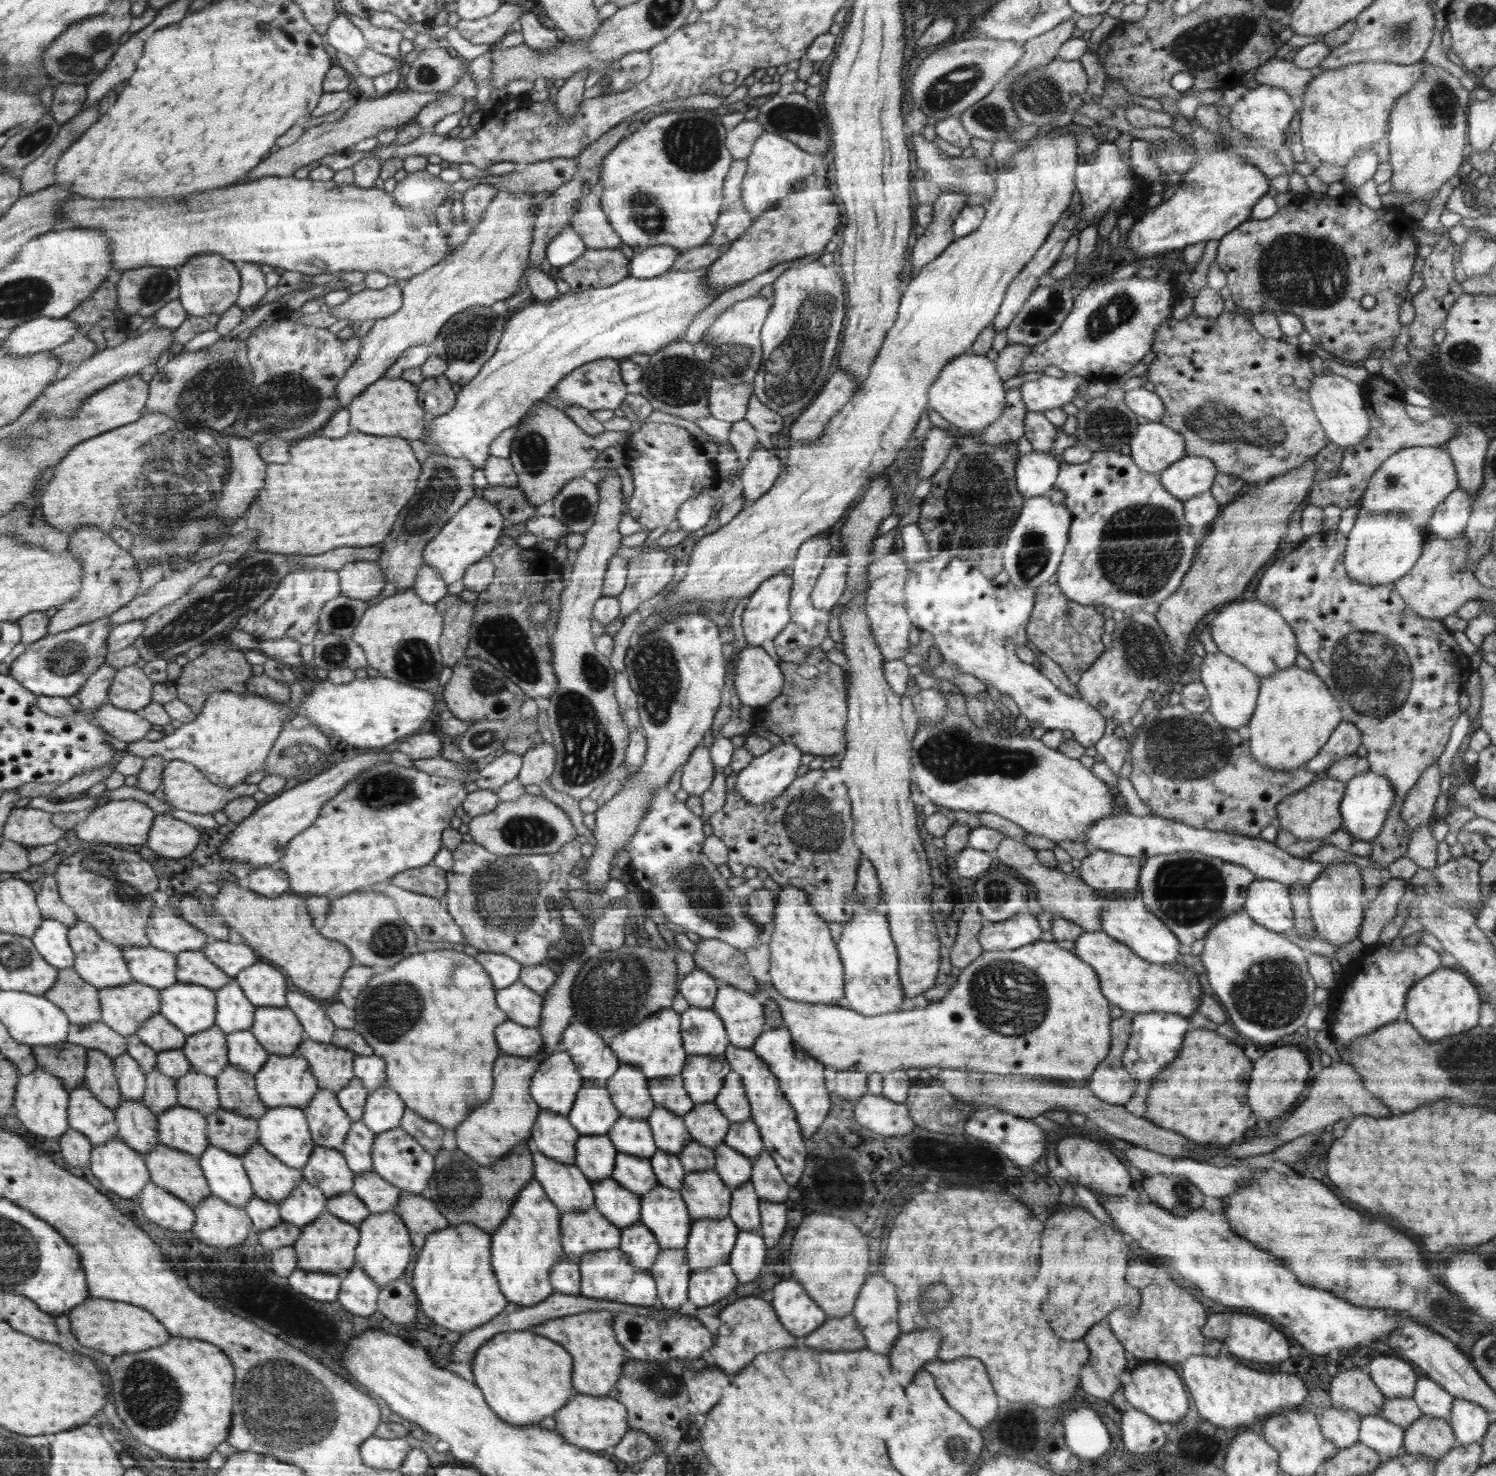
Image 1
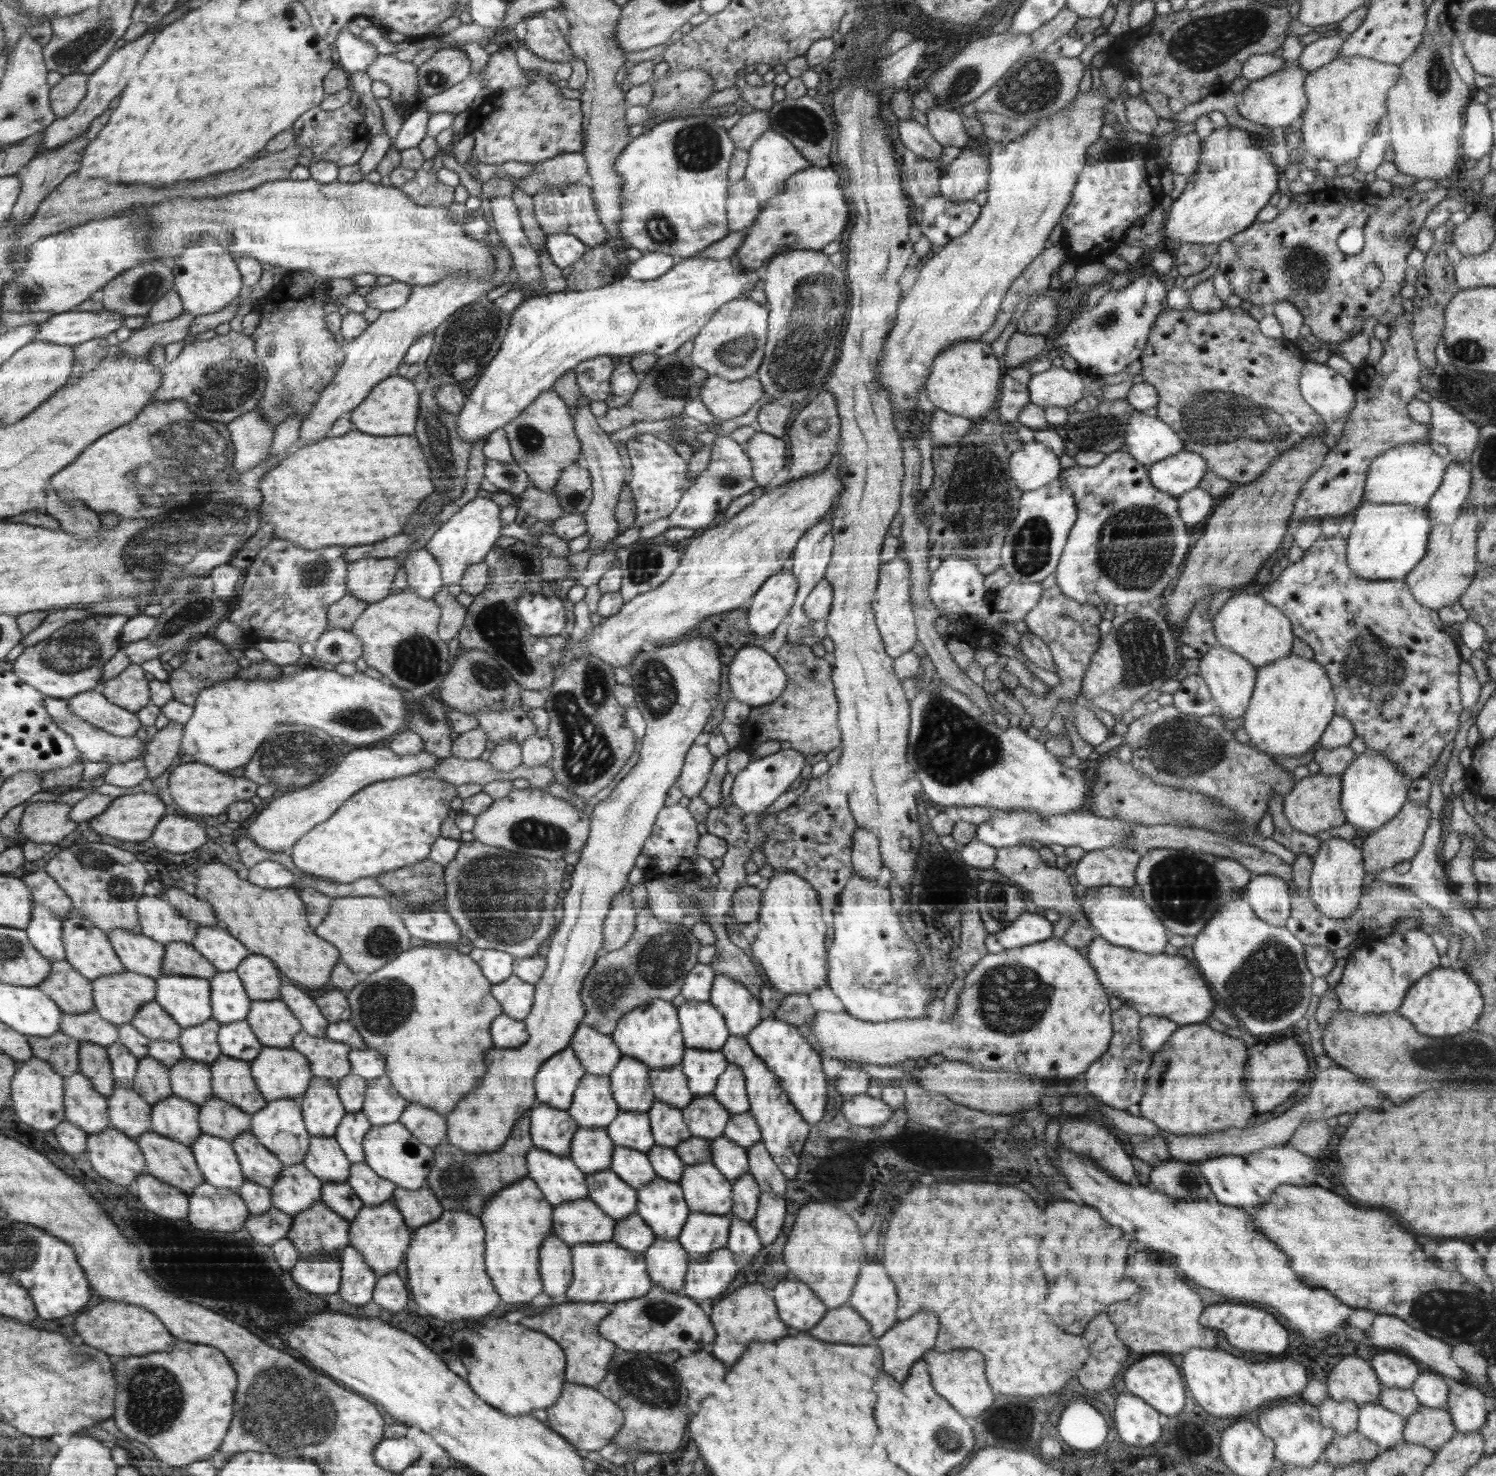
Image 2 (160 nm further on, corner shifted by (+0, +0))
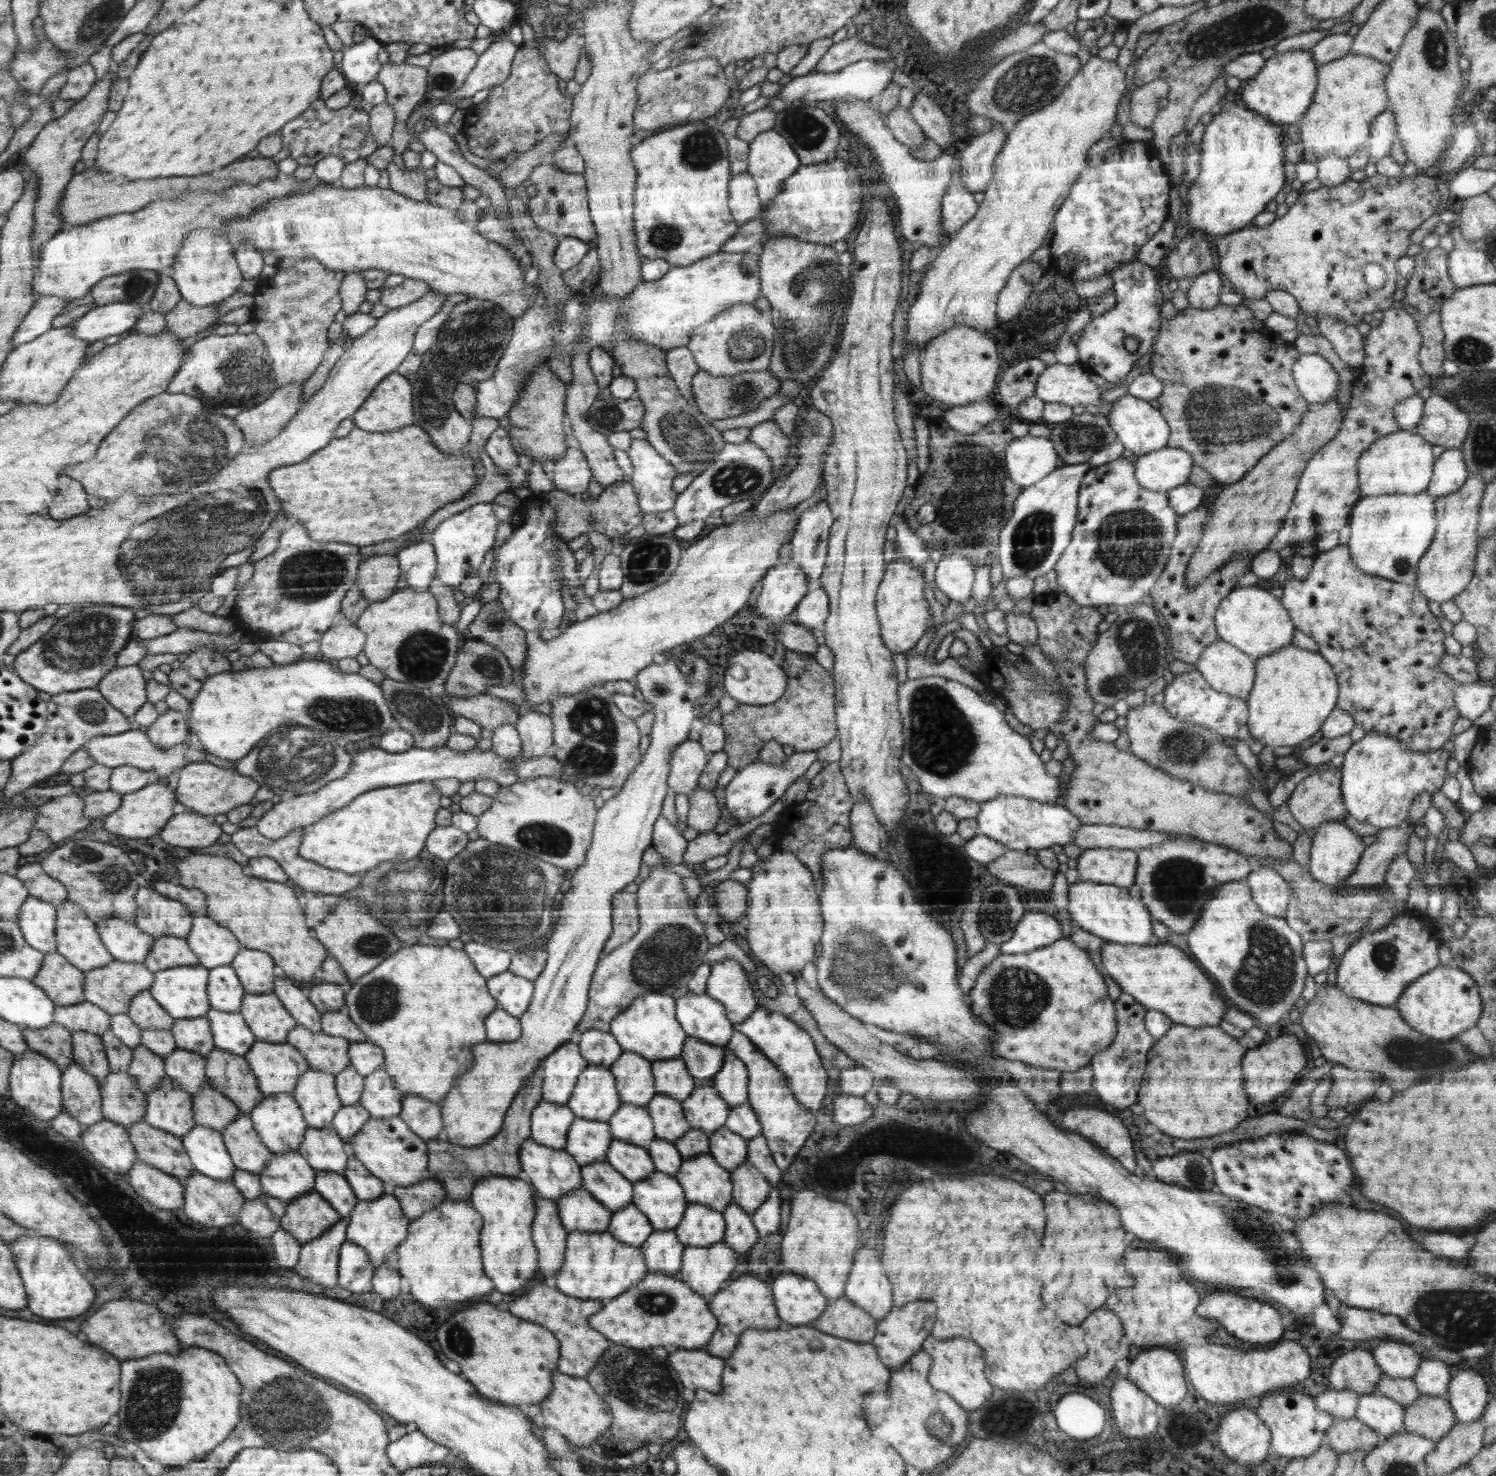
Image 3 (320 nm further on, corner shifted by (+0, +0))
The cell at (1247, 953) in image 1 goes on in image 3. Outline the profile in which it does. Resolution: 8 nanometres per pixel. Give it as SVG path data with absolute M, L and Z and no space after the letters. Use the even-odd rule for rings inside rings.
M1245 881L1228 882L1216 886L1211 892L1208 902L1204 903L1200 916L1196 919L1196 926L1185 935L1190 944L1192 956L1200 962L1208 974L1224 986L1224 994L1232 1000L1232 1004L1257 1018L1258 1025L1263 1028L1272 1028L1278 1024L1284 1014L1289 1014L1291 1008L1301 996L1304 980L1309 974L1302 956L1303 944L1300 934L1288 927L1284 917L1273 917L1264 914L1254 904L1252 892Z

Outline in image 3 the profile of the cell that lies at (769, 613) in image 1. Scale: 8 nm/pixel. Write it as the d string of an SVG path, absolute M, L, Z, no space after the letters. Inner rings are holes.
M793 559L776 565L764 575L756 612L766 620L788 616L807 596L808 581L807 574Z

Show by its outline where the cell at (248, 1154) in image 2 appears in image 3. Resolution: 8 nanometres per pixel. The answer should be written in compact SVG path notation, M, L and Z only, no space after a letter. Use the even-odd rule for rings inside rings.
M241 1112L236 1121L221 1133L235 1166L240 1170L258 1175L274 1158L274 1152L262 1142L255 1130L249 1113Z

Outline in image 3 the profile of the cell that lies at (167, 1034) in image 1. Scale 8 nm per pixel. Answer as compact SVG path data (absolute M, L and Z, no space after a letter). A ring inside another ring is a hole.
M149 990L138 994L128 1008L127 1015L141 1028L170 1030L175 1018L168 1014Z

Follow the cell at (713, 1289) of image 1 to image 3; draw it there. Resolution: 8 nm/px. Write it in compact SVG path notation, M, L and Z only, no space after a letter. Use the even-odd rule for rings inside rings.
M723 1242L705 1247L686 1246L675 1277L698 1294L716 1294L730 1280L738 1258L738 1252Z

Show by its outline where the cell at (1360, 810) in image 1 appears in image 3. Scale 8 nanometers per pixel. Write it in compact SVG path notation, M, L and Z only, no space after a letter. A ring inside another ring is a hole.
M1365 733L1344 753L1343 766L1341 767L1341 791L1349 820L1371 824L1381 829L1404 824L1410 819L1408 810L1416 796L1422 792L1429 792L1433 795L1441 790L1448 774L1446 766L1434 766L1436 759L1432 759L1430 754L1413 753L1405 745L1405 742L1399 741L1396 737L1380 733Z

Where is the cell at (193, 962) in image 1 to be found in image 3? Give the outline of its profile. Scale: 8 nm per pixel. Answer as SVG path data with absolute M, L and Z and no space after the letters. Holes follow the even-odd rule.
M155 938L150 956L143 965L155 973L177 966L200 965L199 955L195 953L185 938Z

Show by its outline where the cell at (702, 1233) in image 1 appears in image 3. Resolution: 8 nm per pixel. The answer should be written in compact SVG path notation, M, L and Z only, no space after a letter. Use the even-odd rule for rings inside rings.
M691 1203L686 1207L674 1232L685 1246L705 1247L720 1244L726 1238L726 1218L721 1211Z

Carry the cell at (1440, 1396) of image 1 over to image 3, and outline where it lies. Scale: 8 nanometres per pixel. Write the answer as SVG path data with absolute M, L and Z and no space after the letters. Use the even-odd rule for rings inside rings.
M1439 1359L1421 1362L1418 1372L1412 1376L1421 1395L1446 1396L1452 1378L1449 1366Z

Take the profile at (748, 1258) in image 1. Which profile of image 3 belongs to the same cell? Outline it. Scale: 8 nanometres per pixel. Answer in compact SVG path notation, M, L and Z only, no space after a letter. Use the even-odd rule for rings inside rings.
M734 1202L730 1203L722 1213L726 1218L726 1238L723 1243L737 1251L738 1256L742 1256L758 1242L760 1237L752 1217Z

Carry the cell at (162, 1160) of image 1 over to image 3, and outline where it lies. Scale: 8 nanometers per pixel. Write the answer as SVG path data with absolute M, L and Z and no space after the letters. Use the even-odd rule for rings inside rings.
M143 1120L130 1125L128 1130L139 1161L175 1175L183 1184L186 1178L194 1174L194 1164L181 1137L150 1126Z

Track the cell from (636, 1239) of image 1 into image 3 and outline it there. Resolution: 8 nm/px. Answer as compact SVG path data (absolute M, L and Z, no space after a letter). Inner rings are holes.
M634 1204L614 1211L607 1229L620 1242L637 1247L652 1234L653 1230L650 1219Z

